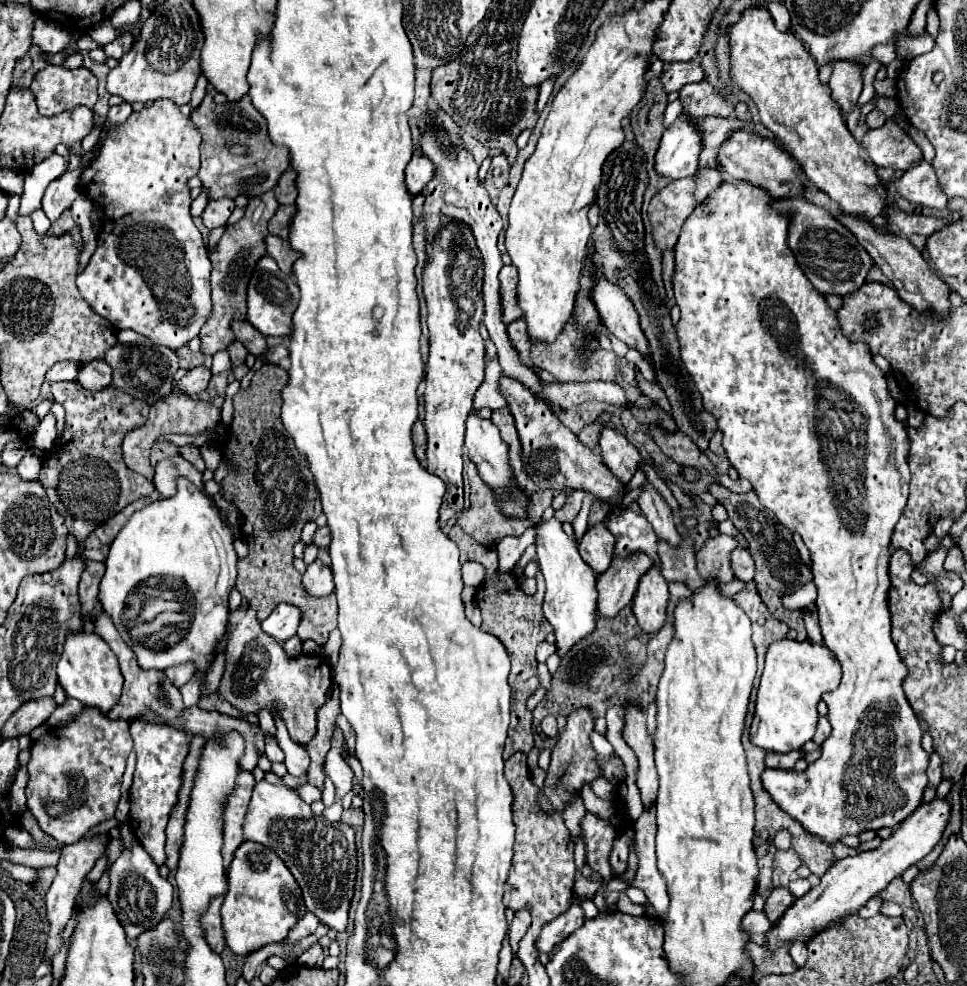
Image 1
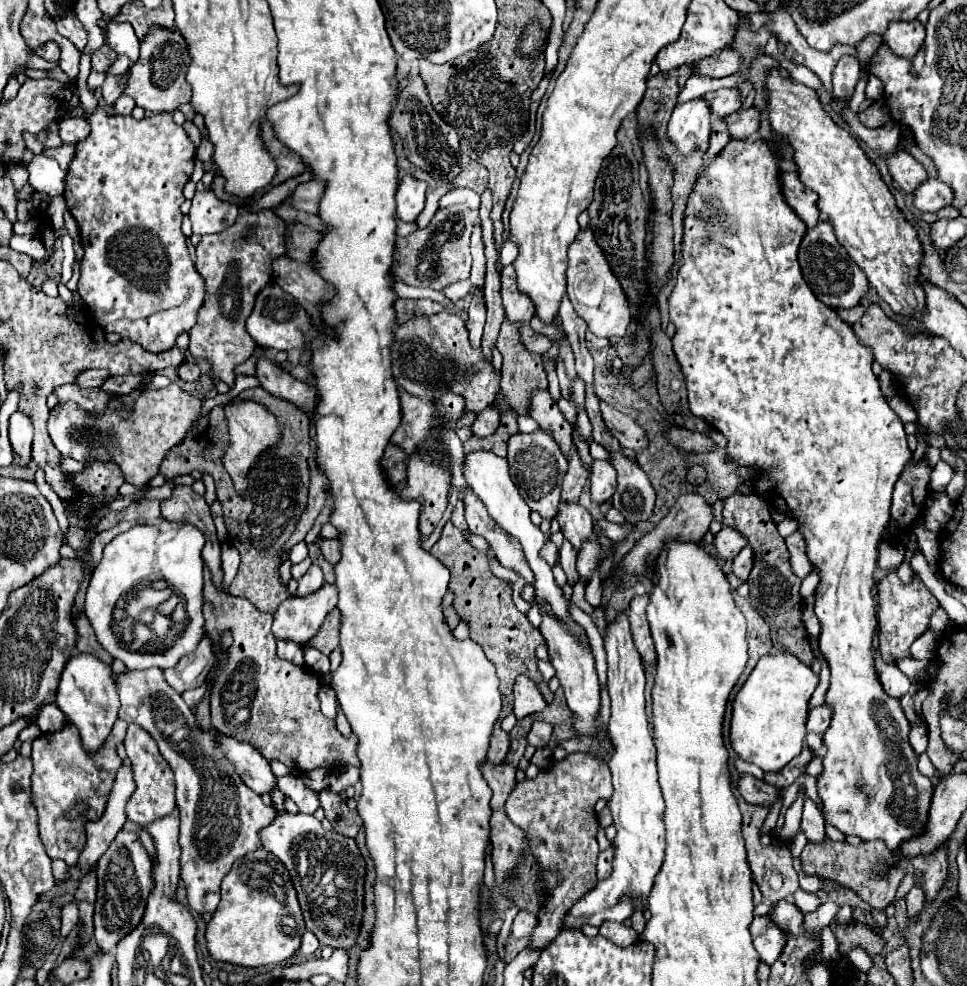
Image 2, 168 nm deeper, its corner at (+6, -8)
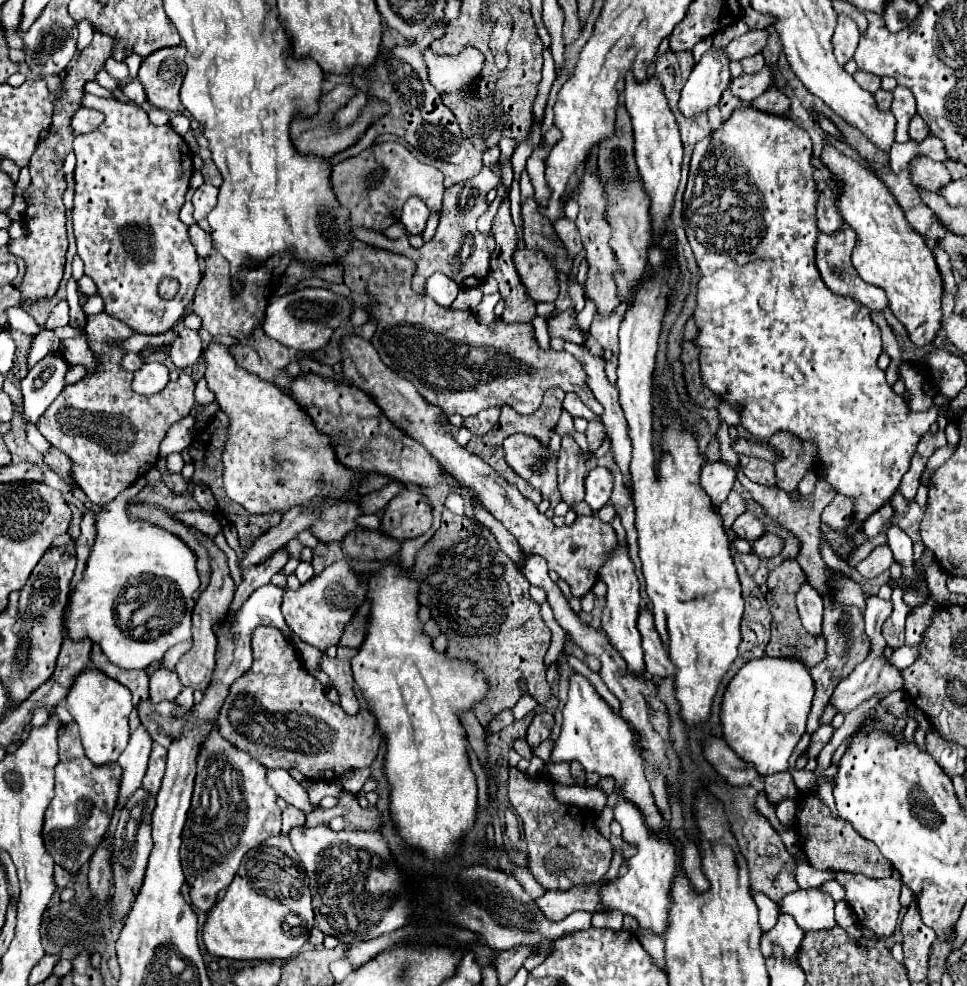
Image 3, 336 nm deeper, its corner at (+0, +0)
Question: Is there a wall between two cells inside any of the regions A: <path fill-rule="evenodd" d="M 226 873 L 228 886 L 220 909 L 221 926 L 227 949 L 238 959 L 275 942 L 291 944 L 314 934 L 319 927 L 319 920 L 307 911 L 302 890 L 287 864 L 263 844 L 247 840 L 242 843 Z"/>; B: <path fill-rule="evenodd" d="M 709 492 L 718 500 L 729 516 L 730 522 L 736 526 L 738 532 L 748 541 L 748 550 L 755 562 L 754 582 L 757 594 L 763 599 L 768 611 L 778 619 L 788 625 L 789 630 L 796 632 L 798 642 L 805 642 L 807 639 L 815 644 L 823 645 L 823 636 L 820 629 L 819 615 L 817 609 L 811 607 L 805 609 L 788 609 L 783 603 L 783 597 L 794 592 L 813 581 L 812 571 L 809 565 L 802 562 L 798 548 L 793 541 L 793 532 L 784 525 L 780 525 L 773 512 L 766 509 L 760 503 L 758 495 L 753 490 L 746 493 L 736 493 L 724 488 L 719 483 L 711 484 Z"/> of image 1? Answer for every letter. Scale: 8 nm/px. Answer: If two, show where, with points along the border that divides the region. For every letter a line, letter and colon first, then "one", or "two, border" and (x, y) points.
A: two, border (307, 911), (287, 934), (287, 941)
B: two, border (806, 610), (802, 618), (807, 638)

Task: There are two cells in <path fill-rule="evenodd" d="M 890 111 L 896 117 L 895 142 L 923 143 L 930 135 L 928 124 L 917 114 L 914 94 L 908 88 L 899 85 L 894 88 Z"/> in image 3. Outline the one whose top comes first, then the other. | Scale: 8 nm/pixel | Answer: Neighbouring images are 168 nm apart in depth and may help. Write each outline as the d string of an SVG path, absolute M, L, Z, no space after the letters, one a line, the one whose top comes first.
M897 85L893 91L890 111L896 117L895 142L909 142L909 122L917 113L914 94L908 88Z
M917 113L909 122L908 137L911 143L923 143L924 139L930 135L928 124L922 120Z

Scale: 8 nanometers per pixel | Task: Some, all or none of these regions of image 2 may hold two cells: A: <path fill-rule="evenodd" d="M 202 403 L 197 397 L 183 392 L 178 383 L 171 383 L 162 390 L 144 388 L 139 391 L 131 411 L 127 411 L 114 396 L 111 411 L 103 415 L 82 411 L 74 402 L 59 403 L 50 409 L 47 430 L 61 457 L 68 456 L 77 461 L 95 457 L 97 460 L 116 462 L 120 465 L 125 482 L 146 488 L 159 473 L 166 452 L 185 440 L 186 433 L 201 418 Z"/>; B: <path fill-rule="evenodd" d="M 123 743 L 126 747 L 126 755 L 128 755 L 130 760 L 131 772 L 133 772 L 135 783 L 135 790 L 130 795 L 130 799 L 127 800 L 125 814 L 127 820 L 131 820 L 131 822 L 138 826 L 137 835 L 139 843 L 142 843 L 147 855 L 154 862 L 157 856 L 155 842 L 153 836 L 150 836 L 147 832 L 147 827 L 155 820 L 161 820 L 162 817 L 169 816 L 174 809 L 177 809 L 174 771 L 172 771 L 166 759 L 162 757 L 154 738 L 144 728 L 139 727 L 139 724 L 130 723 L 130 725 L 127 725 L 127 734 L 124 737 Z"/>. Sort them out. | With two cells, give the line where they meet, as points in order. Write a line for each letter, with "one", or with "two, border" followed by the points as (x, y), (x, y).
A: one
B: one

